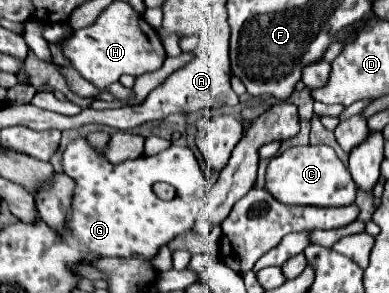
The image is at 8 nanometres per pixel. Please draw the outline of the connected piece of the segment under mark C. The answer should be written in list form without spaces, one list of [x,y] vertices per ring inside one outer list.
[[[298,145],[270,159],[266,169],[266,187],[282,205],[310,205],[310,207],[346,207],[356,199],[357,186],[350,171],[328,145]]]

